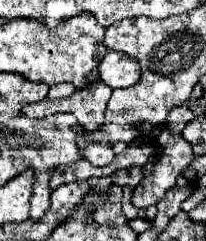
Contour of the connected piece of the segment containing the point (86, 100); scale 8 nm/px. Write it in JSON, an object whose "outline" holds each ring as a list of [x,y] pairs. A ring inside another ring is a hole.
{"outline":[[[103,82],[87,84],[85,88],[77,90],[73,96],[63,100],[41,100],[35,104],[27,104],[21,114],[27,118],[47,118],[57,112],[75,114],[79,124],[87,132],[95,132],[105,124],[105,106],[109,102],[111,88]]]}

